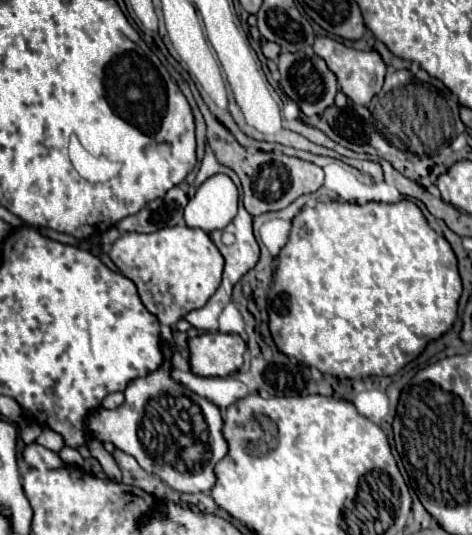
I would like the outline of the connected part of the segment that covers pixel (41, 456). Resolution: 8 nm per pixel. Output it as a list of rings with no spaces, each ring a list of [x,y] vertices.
[[[32,443],[24,449],[24,459],[32,469],[60,469],[60,467],[64,467],[58,453],[50,451],[38,443]]]

